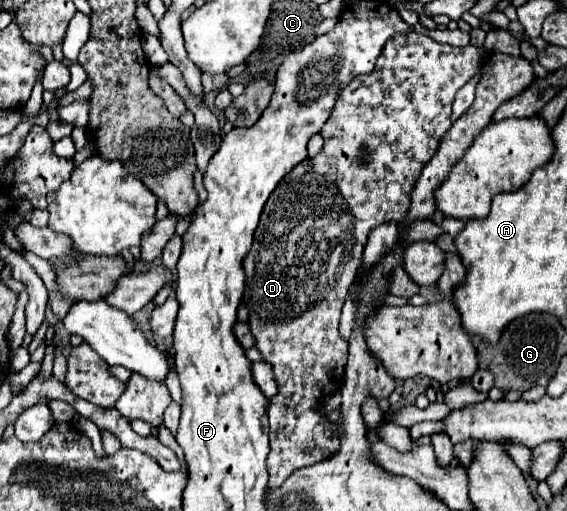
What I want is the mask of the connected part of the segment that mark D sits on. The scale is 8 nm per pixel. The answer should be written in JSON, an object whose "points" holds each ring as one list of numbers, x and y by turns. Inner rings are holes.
{"points":[[409,32,409,34,395,34,393,38,387,40,387,44,383,46,381,56,377,58,377,64,373,68,371,74,365,76,355,76,351,80,351,84,339,94,337,104,333,108,333,114,329,116,329,120,325,122,325,130,321,130,321,136,325,140,321,152,313,158,307,158,307,162,301,162,299,166,295,166,285,178,283,182,273,190,271,198,265,202,259,226,255,230,255,238,253,238,253,246,247,254,247,258,243,260,243,270,245,270,245,294,243,294,243,302,249,310,249,328,251,334,255,338,255,348,261,352,263,362,271,364,273,374,275,374,275,382,279,386,279,394,273,396,269,400,267,406,267,416,269,416,269,444,271,444,271,452,267,458,267,468,269,468,269,490,279,488,287,476,291,476,295,470,303,468,303,466,311,466,315,462,321,462,323,458,331,458,331,454,335,454,335,450,339,450,339,438,335,438,335,426,329,422,327,416,319,414,319,402,323,402,323,398,327,398,327,394,335,394,335,390,341,390,343,386,343,374,345,374,345,364,347,364,347,340,339,334,339,318,341,318,341,308,345,304,347,292,353,286,357,272,361,268,361,256,363,256,363,248,367,244,367,236,369,232,385,222,397,222,401,224,401,220,405,218,407,210,409,210,409,202,411,202,411,190,415,180,419,178,421,170,425,168,425,164,435,156,441,138,445,136,445,132,451,128,451,104,455,100,457,90,469,82,469,78,475,76,479,62,483,60,485,48,475,48,475,46,463,46,463,48,455,48,455,46,447,46,447,44,439,44,433,38,425,36,425,34,417,34,417,32],[341,196,345,198,347,206,351,212,341,212]]}

